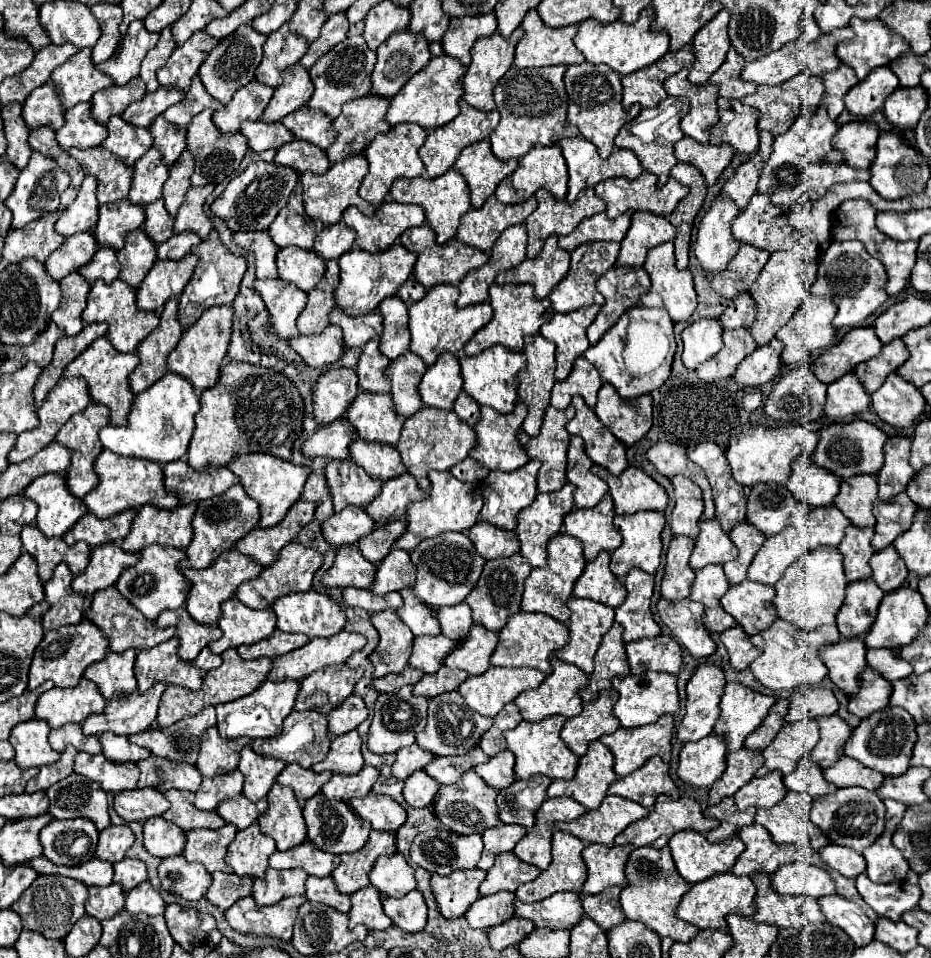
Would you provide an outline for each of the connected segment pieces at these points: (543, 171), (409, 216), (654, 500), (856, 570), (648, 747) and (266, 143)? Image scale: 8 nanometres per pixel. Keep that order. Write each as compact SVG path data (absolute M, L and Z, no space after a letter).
M534 146L522 160L520 166L516 168L516 172L512 172L508 178L504 178L498 188L496 188L496 198L504 204L520 204L524 200L528 200L530 196L534 196L536 190L546 188L556 200L564 200L566 198L566 184L568 184L568 172L566 172L566 162L564 156L560 152L560 146Z
M384 202L370 218L350 206L342 214L342 220L356 232L356 246L366 252L382 252L390 248L404 230L426 222L420 206L398 202Z
M594 464L592 474L602 478L610 486L616 514L634 514L640 510L666 510L666 490L654 482L640 468L626 468L620 476L610 474L606 468Z
M850 526L850 530L846 530L846 538L840 542L838 550L844 558L844 574L848 584L870 578L868 560L874 554L874 548L870 544L872 536L874 536L874 528Z
M666 714L646 726L618 728L612 734L604 734L600 742L614 754L614 772L618 776L626 776L652 756L660 756L664 762L670 762L672 722L674 716Z
M244 122L240 134L246 138L248 148L254 152L264 152L270 148L280 148L294 140L292 132L282 124L264 124L264 122Z

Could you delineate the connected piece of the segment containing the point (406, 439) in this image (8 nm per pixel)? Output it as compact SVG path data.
M422 408L414 416L404 422L400 440L396 450L402 456L402 464L406 466L408 474L418 480L420 490L430 488L428 472L430 470L450 470L454 464L462 462L472 446L476 444L476 436L470 424L460 420L452 410L438 410L438 408Z

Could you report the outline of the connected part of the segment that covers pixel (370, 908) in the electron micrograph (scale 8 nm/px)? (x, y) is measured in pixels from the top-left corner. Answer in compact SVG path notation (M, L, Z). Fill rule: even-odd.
M374 886L362 888L352 894L352 910L348 918L350 928L364 924L368 930L386 930L392 926L392 920L382 912L380 892Z

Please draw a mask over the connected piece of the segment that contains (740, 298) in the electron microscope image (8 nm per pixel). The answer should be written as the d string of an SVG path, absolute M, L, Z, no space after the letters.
M744 292L738 294L732 304L726 308L726 312L720 316L722 326L726 330L734 330L734 328L752 328L756 322L756 302L754 298Z

